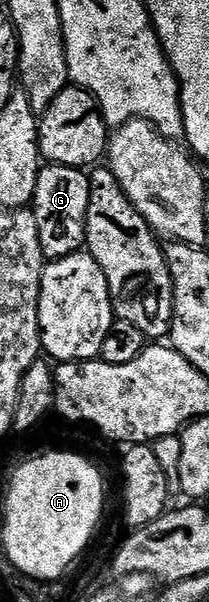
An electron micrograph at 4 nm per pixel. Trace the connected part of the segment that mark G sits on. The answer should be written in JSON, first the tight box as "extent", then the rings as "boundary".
{"extent":[31,163,89,260],"boundary":[[[46,163],[41,169],[31,211],[39,226],[39,242],[49,260],[82,251],[85,244],[85,223],[89,205],[89,178],[80,168]]]}

